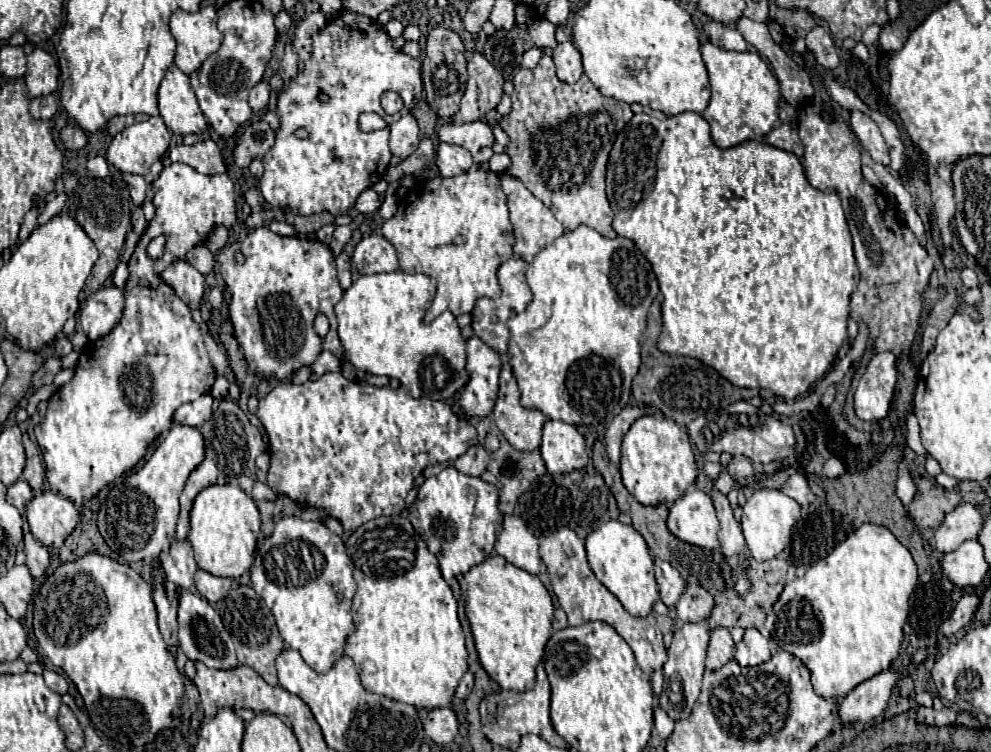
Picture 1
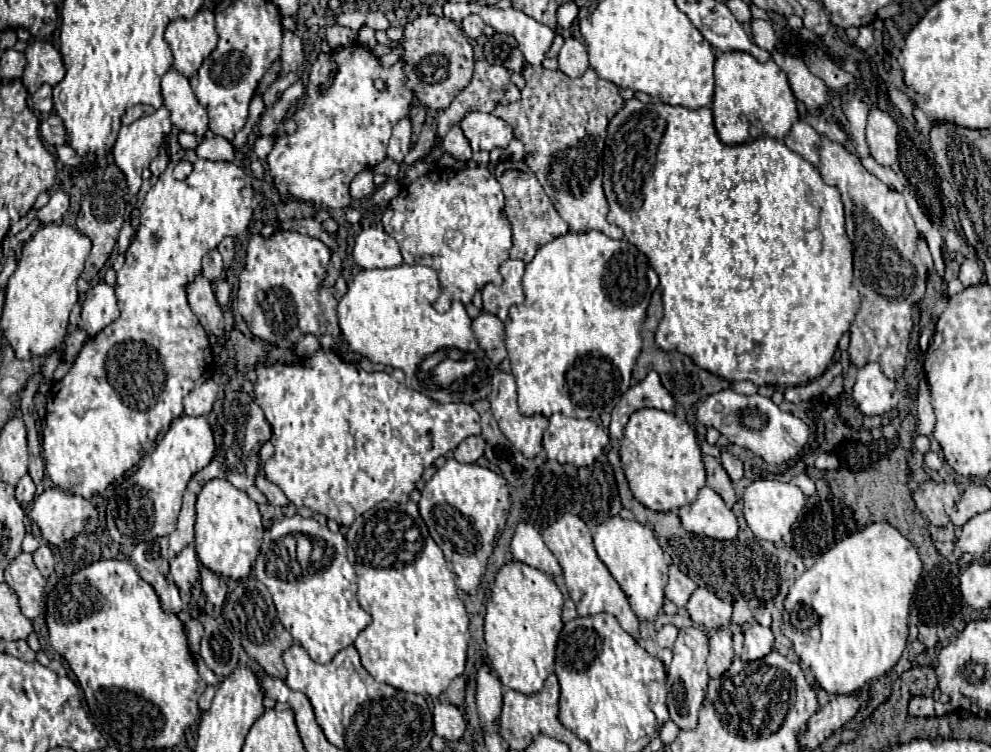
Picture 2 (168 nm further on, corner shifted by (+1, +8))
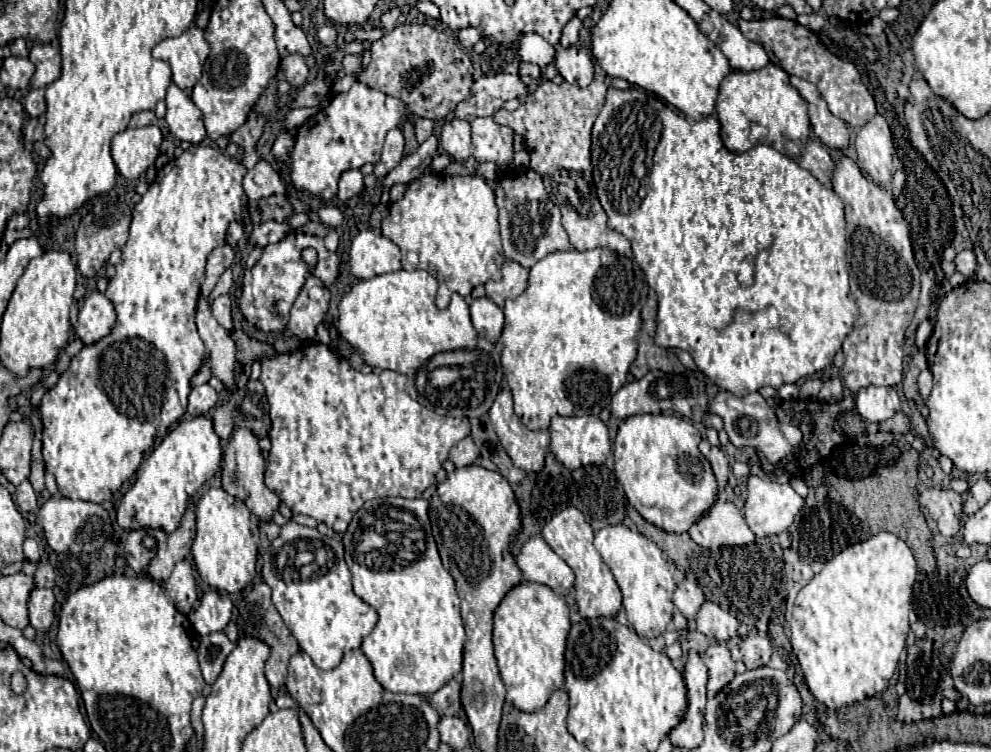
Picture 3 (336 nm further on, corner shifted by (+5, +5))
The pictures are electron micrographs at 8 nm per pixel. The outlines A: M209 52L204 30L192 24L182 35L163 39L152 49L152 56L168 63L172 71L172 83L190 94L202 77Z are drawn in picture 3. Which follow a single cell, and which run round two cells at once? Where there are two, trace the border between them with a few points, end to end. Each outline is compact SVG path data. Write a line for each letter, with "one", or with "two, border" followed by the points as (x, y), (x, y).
A: one

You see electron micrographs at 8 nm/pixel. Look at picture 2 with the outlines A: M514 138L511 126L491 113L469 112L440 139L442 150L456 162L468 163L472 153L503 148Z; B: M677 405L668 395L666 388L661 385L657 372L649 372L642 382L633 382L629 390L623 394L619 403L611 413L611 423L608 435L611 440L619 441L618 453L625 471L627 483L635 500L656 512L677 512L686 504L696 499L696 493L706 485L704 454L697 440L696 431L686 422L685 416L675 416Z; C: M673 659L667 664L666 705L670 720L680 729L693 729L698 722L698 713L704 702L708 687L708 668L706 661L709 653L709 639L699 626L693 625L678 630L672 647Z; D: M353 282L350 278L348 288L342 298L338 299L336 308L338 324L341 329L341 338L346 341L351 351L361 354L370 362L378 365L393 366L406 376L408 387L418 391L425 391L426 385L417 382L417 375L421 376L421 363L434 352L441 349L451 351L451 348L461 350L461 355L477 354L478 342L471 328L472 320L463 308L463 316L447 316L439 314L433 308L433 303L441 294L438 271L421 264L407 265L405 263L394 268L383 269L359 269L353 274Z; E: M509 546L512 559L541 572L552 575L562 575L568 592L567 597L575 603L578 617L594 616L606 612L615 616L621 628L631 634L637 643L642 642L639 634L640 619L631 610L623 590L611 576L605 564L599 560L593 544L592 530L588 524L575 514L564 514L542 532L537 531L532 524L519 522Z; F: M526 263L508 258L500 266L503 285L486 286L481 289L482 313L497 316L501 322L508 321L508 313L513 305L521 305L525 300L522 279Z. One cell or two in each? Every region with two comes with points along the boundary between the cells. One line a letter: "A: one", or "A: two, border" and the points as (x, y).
A: two, border (458, 124), (466, 138), (472, 152)
B: two, border (674, 411), (652, 407), (637, 409), (624, 425), (621, 441)
C: one
D: one
E: two, border (541, 532), (542, 541), (558, 562), (562, 574)
F: one

